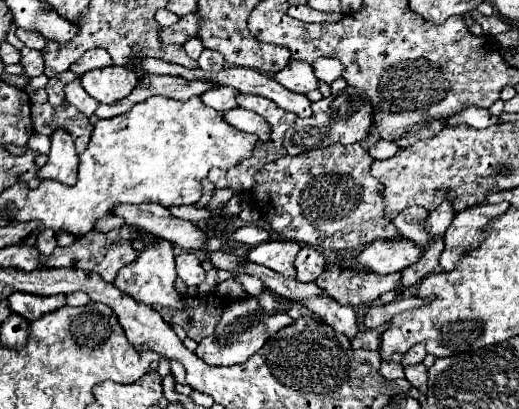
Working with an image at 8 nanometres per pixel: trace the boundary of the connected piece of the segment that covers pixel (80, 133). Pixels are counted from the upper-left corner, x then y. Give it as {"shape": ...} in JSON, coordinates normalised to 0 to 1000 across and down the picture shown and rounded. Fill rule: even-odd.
{"shape":[[[64,254],[60,259],[60,289],[67,303],[67,318],[98,333],[98,323],[118,308],[125,318],[133,318],[145,337],[145,357],[148,372],[164,367],[164,357],[171,352],[175,337],[175,318],[179,308],[171,303],[168,284],[156,279],[145,259],[129,254],[129,259],[98,259],[98,254]]]}

